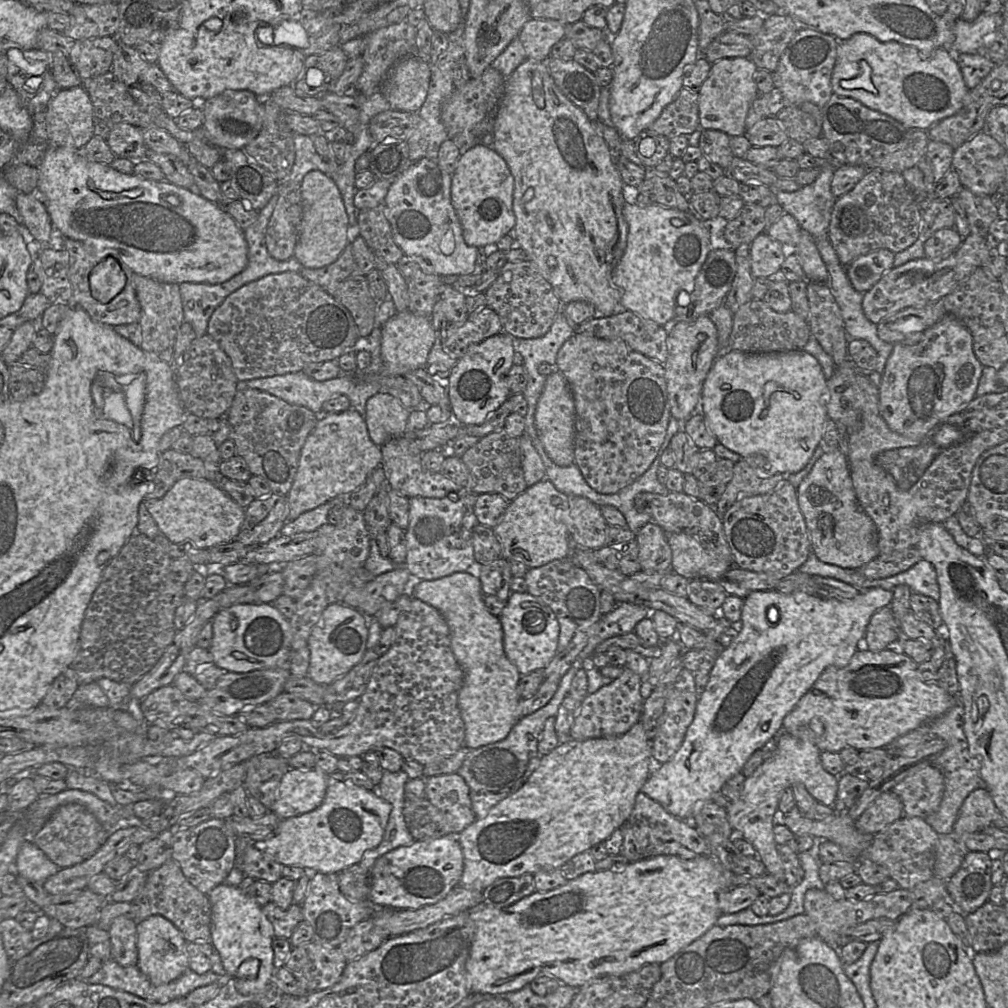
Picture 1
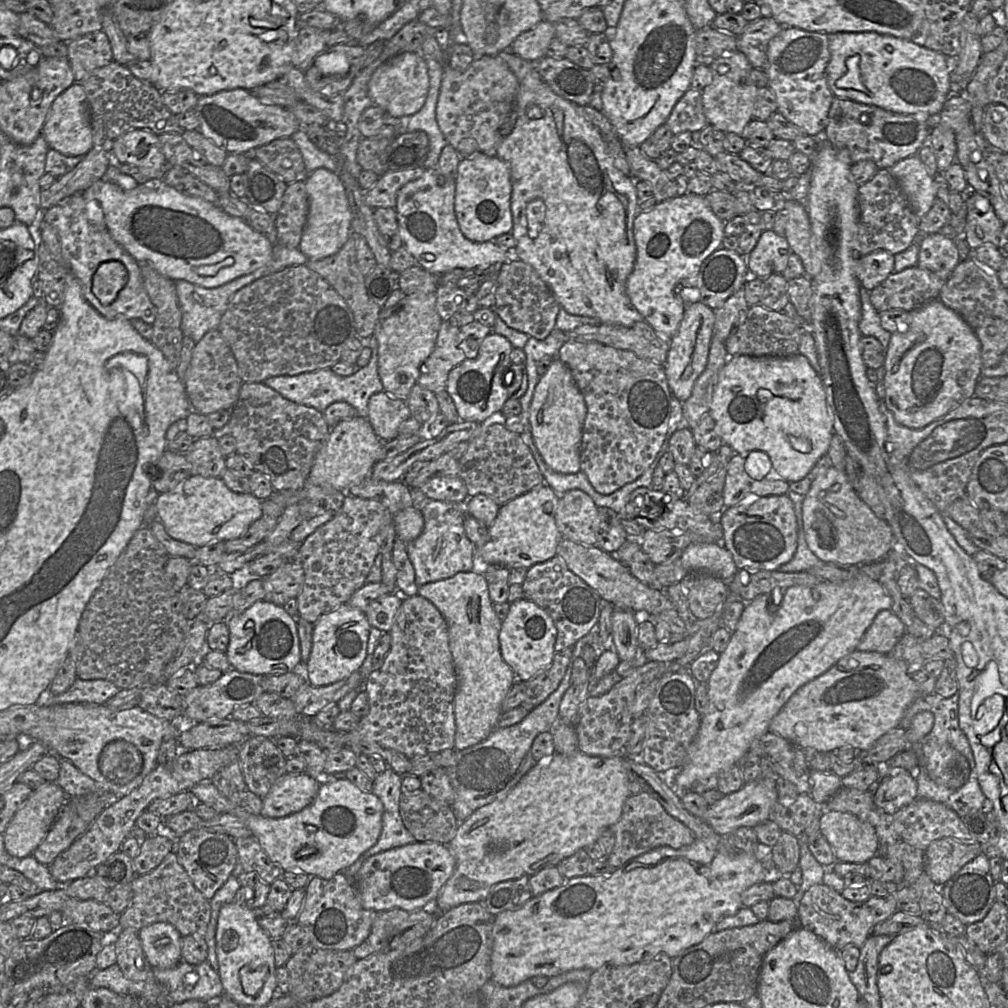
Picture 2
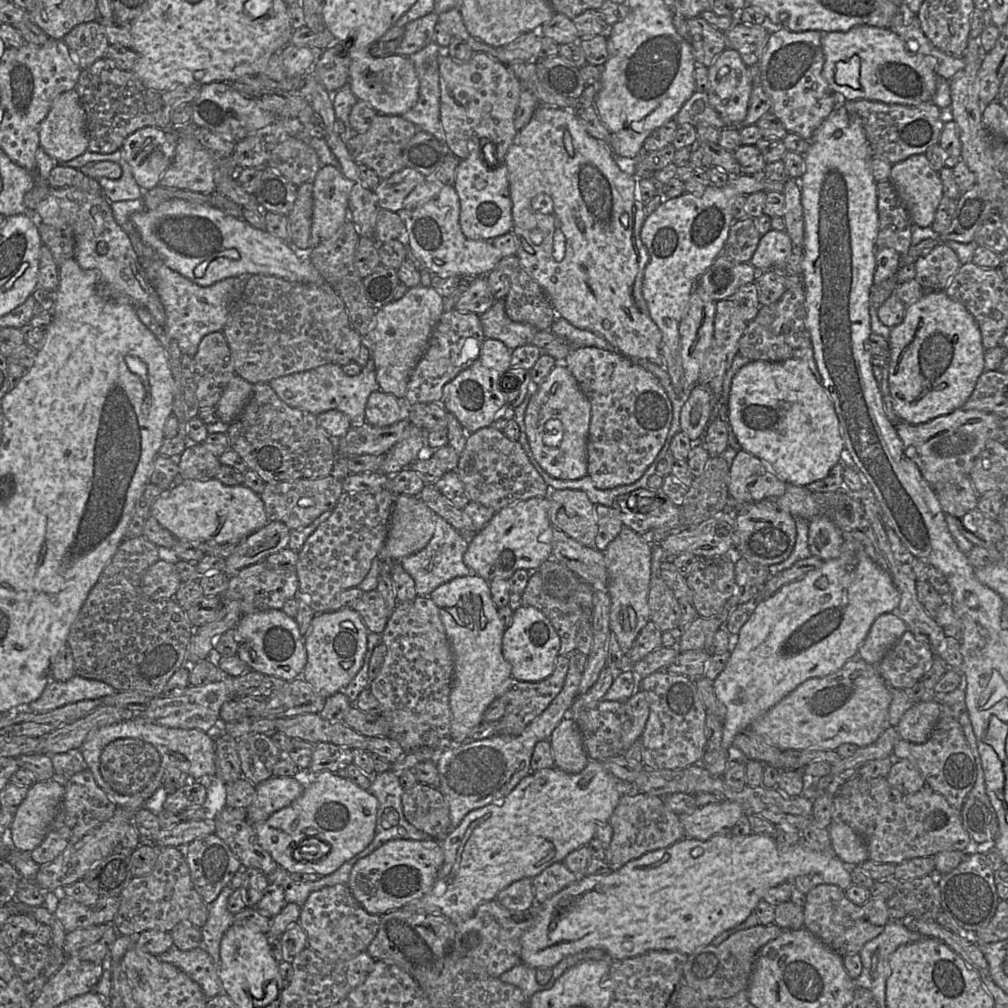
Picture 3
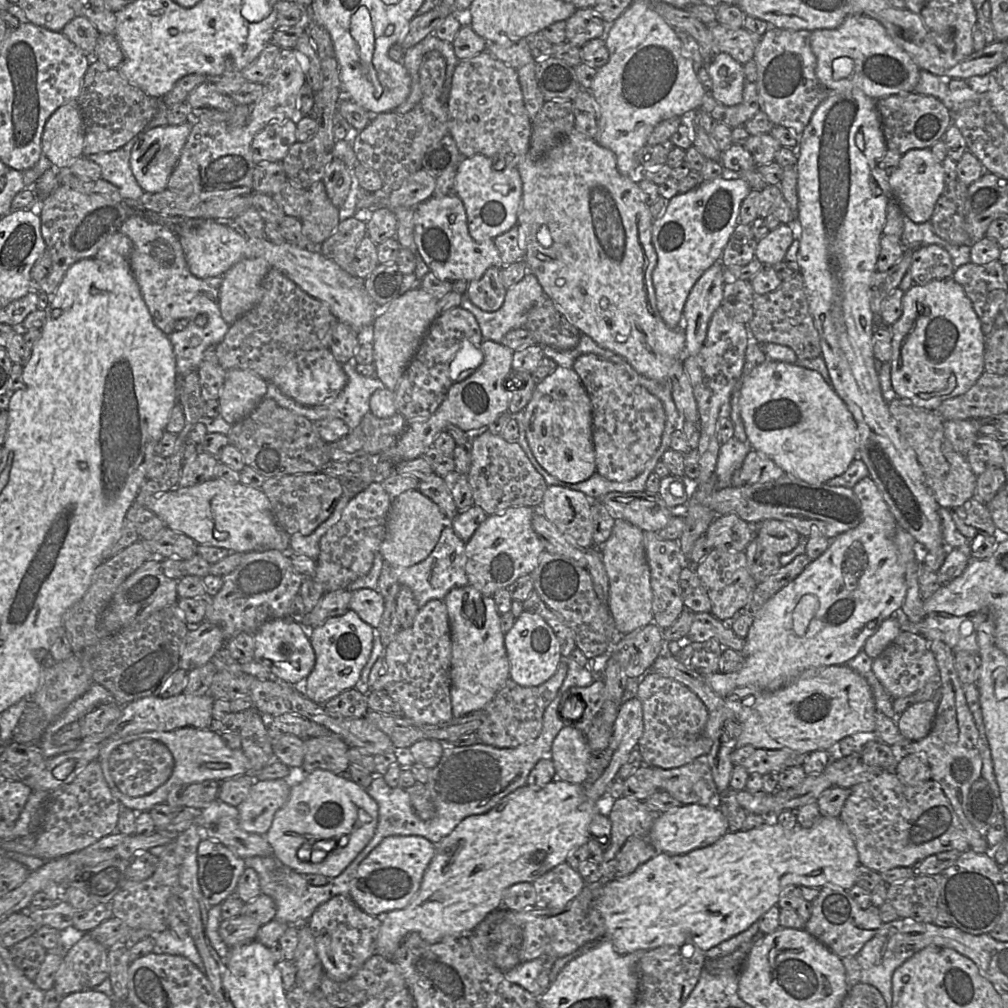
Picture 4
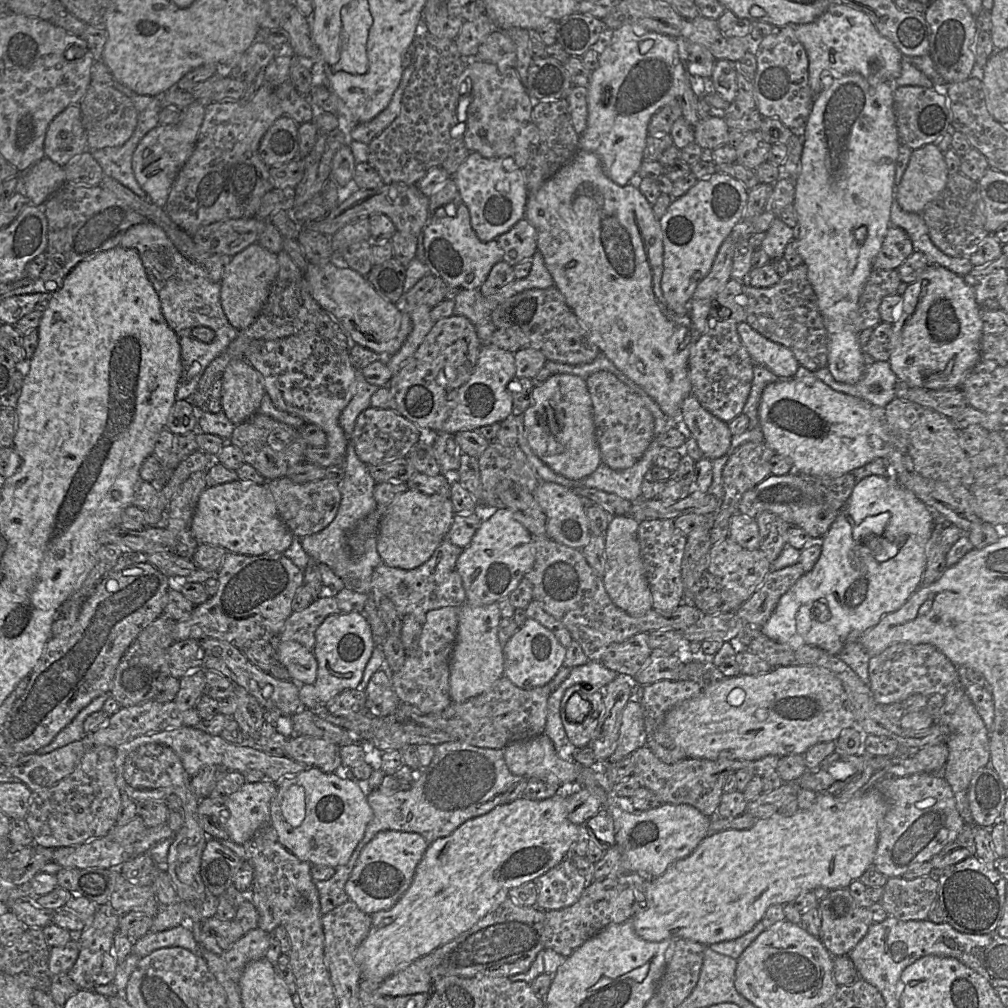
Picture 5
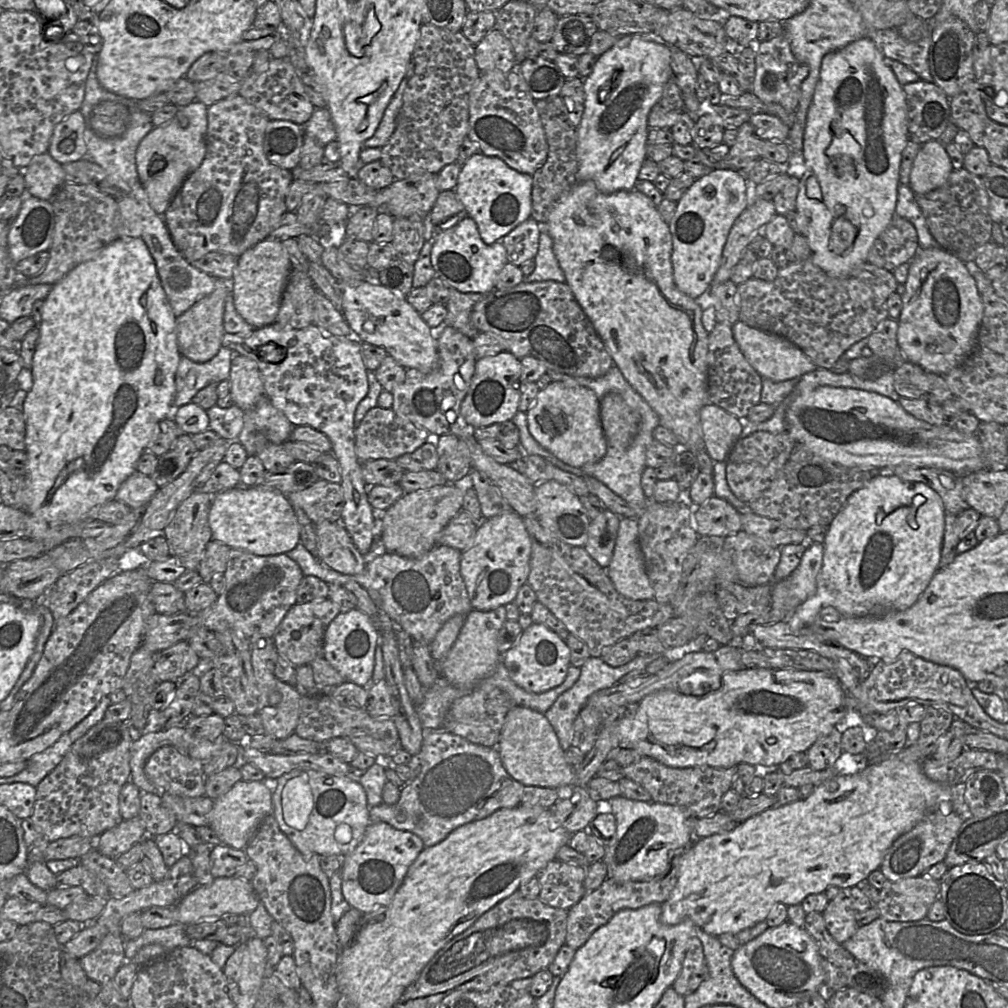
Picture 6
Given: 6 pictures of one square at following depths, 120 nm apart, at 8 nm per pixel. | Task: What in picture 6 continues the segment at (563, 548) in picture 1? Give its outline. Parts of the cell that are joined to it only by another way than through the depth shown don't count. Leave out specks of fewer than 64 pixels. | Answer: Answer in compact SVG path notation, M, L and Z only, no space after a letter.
M509 510L489 519L482 519L471 545L461 552L460 559L460 574L471 607L478 611L490 611L512 603L519 588L527 582L530 556L531 541L521 516Z

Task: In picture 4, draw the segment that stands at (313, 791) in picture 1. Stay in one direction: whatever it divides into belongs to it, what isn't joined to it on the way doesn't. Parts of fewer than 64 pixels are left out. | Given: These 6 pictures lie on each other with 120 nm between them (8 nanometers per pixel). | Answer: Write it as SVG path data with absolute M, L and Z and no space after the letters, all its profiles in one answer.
M254 779L248 796L236 807L240 827L248 833L265 835L275 813L287 802L290 788L284 779Z

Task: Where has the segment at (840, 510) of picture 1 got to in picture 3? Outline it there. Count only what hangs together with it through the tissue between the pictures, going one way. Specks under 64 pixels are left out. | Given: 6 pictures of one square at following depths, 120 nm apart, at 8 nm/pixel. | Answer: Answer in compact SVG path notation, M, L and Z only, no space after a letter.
M816 518L808 525L808 548L823 562L839 557L844 539L839 528L828 518Z

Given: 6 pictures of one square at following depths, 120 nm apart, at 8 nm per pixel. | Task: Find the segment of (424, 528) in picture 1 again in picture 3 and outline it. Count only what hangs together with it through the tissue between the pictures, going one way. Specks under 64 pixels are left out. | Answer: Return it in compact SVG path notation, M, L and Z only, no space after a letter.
M436 515L435 531L426 547L400 560L402 568L414 580L417 596L429 597L429 594L438 586L454 578L470 575L471 571L463 562L467 548L467 539L461 536L446 520Z

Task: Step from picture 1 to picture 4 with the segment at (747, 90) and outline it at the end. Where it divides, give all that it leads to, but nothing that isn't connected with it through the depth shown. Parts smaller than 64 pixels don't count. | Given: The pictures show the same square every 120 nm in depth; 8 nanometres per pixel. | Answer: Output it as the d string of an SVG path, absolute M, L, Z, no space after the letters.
M725 52L716 54L706 65L712 80L713 98L726 106L740 104L746 82L743 65Z

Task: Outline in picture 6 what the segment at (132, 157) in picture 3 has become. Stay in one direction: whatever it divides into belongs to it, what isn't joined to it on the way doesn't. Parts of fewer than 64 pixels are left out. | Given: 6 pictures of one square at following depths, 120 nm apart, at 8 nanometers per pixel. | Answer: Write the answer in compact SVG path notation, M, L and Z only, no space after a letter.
M199 101L178 107L171 121L154 126L137 147L135 161L139 180L150 206L158 215L164 214L184 180L201 165L205 157L207 112L208 107Z

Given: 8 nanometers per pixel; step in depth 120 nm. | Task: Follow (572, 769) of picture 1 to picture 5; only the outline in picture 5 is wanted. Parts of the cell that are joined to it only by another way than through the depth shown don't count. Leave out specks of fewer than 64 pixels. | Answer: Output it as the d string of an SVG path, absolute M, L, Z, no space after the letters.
M558 794L540 801L519 797L467 820L449 836L431 843L408 890L392 908L371 915L370 930L354 955L360 969L360 988L375 990L389 976L468 931L505 901L511 889L534 881L567 858L570 847L579 839L579 826L568 819L566 798Z

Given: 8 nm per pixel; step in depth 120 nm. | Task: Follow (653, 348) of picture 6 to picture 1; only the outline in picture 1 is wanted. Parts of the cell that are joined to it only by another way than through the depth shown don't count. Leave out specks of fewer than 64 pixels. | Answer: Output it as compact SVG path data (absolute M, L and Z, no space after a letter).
M526 58L506 79L503 96L494 116L493 137L494 150L506 161L514 177L513 211L516 223L509 234L551 284L554 293L561 301L562 308L568 302L582 300L594 306L595 318L608 317L626 311L620 303L620 292L611 279L612 270L623 255L627 244L628 225L623 216L624 183L615 165L613 153L598 133L595 123L560 91L549 73L546 62Z

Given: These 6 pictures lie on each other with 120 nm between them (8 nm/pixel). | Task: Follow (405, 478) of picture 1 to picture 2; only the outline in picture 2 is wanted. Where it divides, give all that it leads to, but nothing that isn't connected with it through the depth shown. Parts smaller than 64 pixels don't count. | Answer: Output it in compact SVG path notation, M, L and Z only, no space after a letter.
M459 476L430 478L419 489L426 498L435 501L464 502L469 498L466 485Z

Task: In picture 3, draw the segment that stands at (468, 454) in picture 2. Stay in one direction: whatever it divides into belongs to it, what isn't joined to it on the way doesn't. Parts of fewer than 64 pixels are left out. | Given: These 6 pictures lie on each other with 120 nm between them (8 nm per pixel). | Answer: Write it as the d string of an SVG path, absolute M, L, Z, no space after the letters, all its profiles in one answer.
M492 426L472 433L466 441L456 468L470 501L480 503L495 512L518 501L547 497L551 490L531 464L518 441L507 438Z

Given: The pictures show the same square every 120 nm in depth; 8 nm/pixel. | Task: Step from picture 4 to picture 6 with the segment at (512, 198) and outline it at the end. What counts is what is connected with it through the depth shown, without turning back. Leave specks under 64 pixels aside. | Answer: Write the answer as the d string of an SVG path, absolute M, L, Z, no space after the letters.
M473 154L461 167L454 191L476 223L485 244L501 240L517 225L531 217L532 175L518 172L502 159Z

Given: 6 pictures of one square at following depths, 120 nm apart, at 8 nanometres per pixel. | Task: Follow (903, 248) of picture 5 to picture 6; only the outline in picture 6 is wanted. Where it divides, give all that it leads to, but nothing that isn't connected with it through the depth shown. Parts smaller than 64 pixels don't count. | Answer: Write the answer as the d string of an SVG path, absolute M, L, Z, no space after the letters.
M894 214L886 229L875 240L868 254L867 261L893 272L901 264L910 262L918 249L918 236L913 224L907 219Z

